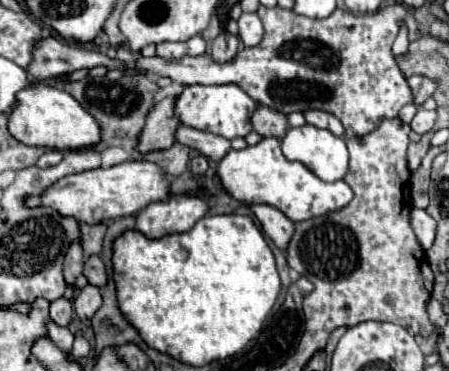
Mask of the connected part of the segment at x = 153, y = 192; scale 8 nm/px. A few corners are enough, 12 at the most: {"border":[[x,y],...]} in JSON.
{"border":[[156,164],[70,174],[28,196],[60,216],[100,224],[170,196]]}

